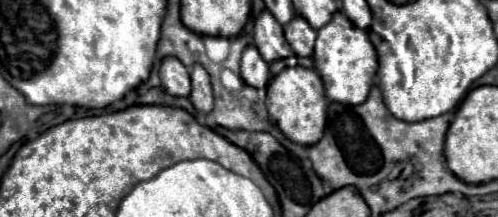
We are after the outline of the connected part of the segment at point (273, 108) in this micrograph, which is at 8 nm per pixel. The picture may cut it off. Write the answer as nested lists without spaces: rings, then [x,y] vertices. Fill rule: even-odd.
[[[286,67],[268,83],[266,107],[270,117],[276,121],[280,131],[298,145],[314,145],[322,137],[326,127],[326,91],[320,75],[306,67]]]

